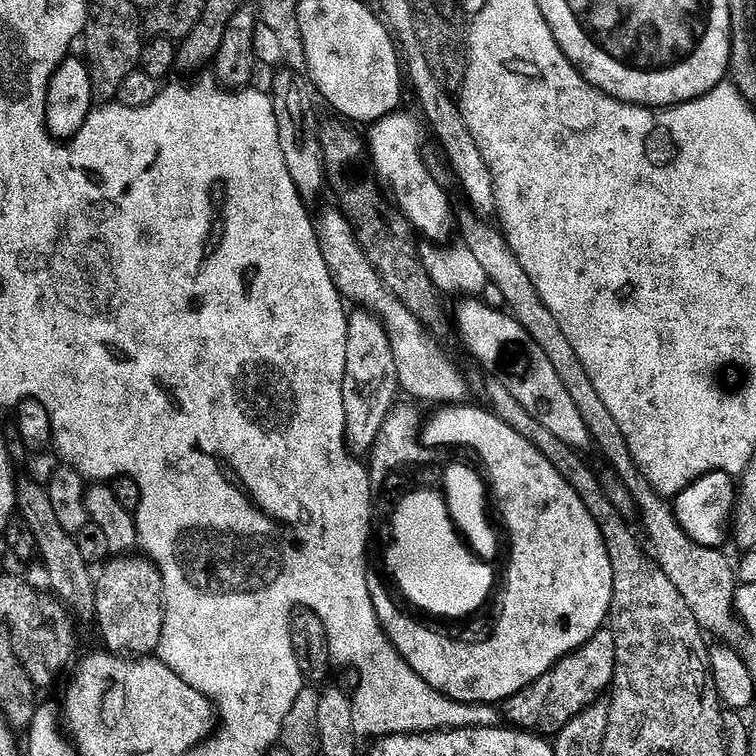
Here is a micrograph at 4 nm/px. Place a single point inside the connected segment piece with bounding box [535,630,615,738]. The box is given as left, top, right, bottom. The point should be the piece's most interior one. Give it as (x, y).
(580, 678)

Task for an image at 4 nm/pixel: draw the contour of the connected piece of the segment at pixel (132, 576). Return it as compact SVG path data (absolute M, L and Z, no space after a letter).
M120 554L95 577L96 618L95 627L100 627L103 647L125 658L148 658L159 649L164 625L164 583L160 572L151 560L140 554Z

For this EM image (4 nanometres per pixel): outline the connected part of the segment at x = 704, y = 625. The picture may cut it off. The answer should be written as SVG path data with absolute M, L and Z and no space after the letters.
M644 476L627 486L633 503L640 507L640 519L646 530L651 546L654 548L654 560L664 574L682 595L690 607L696 622L702 631L714 634L723 645L739 648L748 641L746 627L739 619L734 606L734 597L738 589L735 571L722 556L721 551L699 548L679 528L673 507L656 495Z

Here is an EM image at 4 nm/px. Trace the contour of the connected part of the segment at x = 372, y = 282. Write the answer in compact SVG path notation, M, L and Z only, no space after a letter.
M329 206L317 215L315 213L314 225L326 270L330 272L330 278L341 297L348 302L353 300L356 306L375 316L388 335L399 387L404 392L408 391L414 399L429 400L435 406L456 406L467 401L464 399L468 396L468 384L464 381L459 366L428 337L429 329L420 324L402 301L386 288L360 249L358 238L340 209Z

